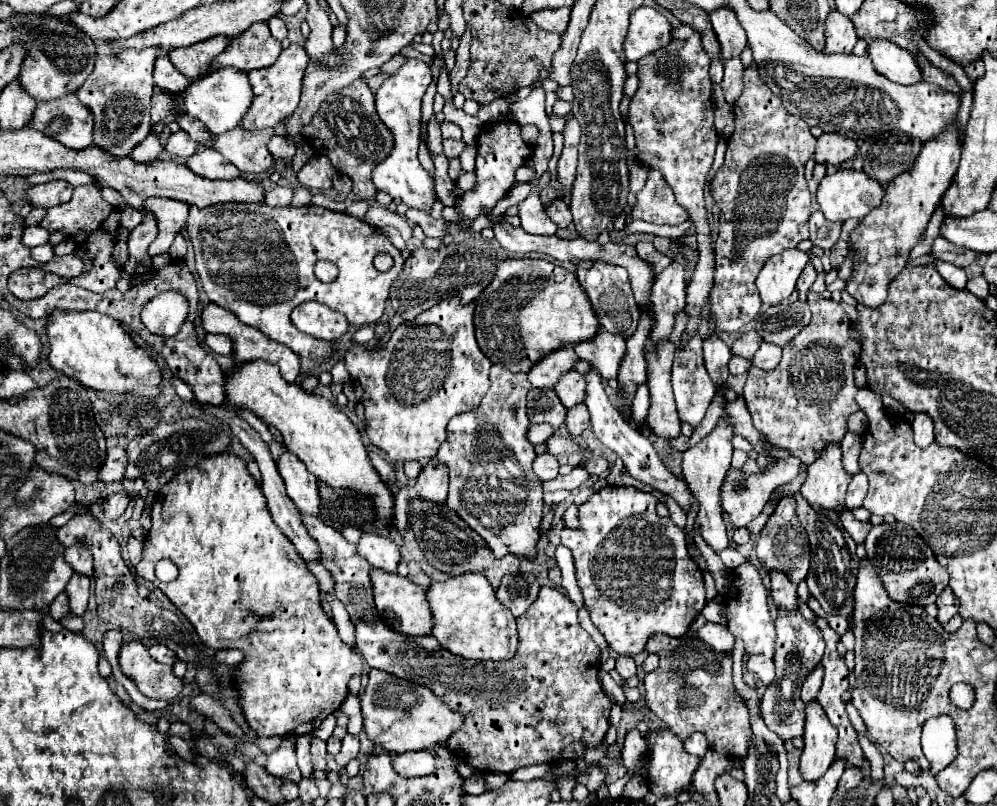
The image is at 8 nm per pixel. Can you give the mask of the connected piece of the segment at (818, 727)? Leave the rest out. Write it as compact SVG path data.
M810 702L806 706L806 726L802 738L806 746L800 756L800 774L806 782L816 782L830 768L838 738L836 728L830 724L818 702Z

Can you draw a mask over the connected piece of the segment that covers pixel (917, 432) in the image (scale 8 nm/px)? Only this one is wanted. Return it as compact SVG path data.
M914 414L914 442L920 448L928 448L934 442L934 428L932 428L932 420L926 414Z

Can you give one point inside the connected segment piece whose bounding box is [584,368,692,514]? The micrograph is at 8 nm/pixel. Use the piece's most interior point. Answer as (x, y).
(637, 453)

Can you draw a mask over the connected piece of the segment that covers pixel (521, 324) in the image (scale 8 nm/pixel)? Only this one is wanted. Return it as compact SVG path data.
M502 260L498 262L498 270L494 280L484 288L484 292L476 300L474 310L476 338L480 350L494 362L502 364L510 372L528 372L532 364L540 362L548 352L560 350L566 344L578 344L584 340L592 340L600 330L600 322L596 318L594 308L586 292L580 288L576 280L576 272L554 266L548 260Z

